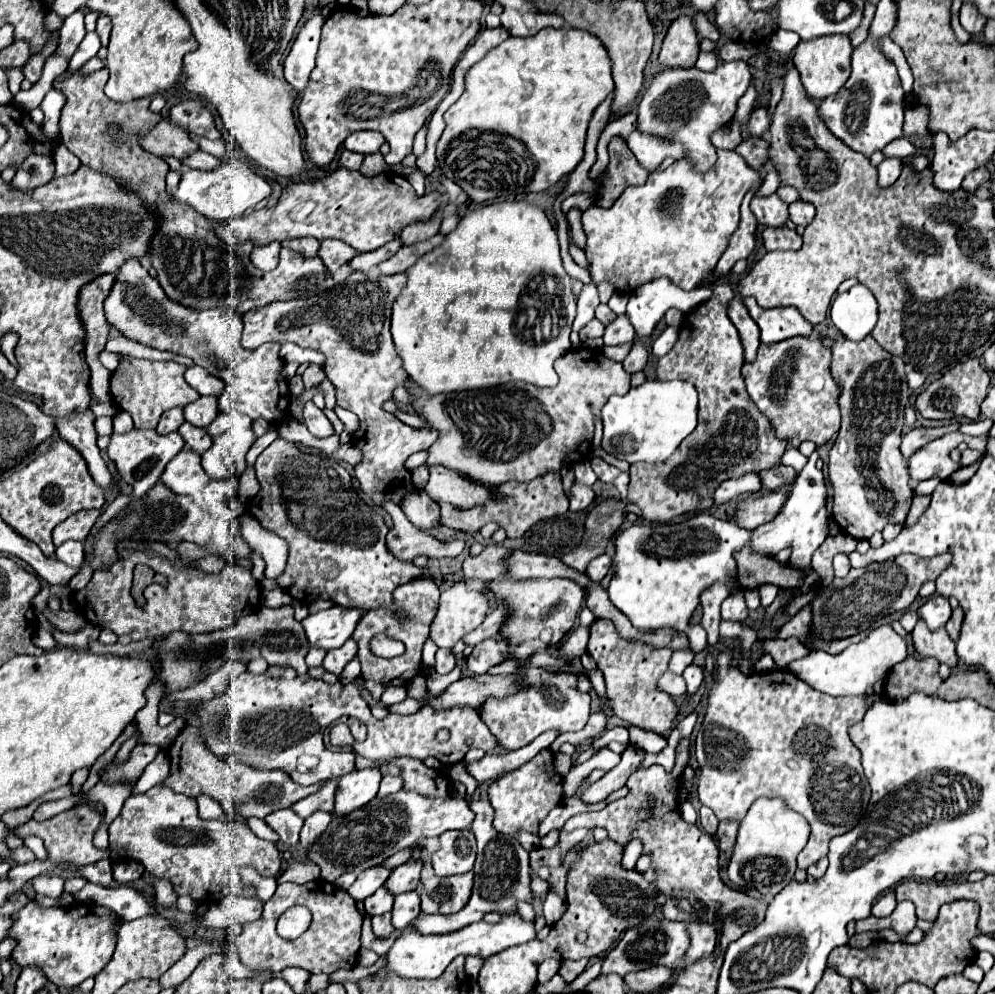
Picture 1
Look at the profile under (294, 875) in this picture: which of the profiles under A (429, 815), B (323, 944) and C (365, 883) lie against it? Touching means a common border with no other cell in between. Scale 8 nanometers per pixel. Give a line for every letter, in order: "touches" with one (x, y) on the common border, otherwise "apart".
A: touches (317, 867)
B: touches (299, 883)
C: apart

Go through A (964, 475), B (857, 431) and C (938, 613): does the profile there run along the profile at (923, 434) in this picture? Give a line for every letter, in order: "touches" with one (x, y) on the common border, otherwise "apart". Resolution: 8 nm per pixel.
A: apart
B: touches (900, 446)
C: apart

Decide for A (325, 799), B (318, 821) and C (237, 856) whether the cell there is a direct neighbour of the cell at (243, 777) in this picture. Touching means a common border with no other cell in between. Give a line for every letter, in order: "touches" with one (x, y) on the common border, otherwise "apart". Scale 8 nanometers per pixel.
A: touches (306, 796)
B: apart
C: touches (177, 791)

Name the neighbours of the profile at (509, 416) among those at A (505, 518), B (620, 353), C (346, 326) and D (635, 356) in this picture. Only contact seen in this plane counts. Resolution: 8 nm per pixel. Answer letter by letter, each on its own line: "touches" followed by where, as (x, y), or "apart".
A: touches (537, 477)
B: touches (609, 359)
C: touches (437, 435)
D: touches (624, 369)

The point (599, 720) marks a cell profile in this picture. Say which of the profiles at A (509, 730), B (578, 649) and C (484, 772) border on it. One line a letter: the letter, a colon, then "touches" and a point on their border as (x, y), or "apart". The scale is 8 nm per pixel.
A: touches (579, 729)
B: apart
C: touches (555, 739)

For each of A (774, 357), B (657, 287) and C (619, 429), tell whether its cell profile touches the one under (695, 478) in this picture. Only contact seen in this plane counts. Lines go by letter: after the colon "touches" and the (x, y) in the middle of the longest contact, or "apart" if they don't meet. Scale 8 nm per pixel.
A: touches (759, 409)
B: touches (707, 299)
C: touches (689, 433)

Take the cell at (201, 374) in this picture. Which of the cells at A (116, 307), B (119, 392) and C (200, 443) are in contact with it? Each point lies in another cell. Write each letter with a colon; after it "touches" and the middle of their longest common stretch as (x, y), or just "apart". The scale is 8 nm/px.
A: touches (214, 375)
B: touches (190, 384)
C: apart

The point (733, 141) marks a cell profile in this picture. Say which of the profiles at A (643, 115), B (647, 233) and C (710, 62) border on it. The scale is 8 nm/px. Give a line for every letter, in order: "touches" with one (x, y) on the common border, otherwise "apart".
A: touches (715, 131)
B: touches (726, 149)
C: apart

